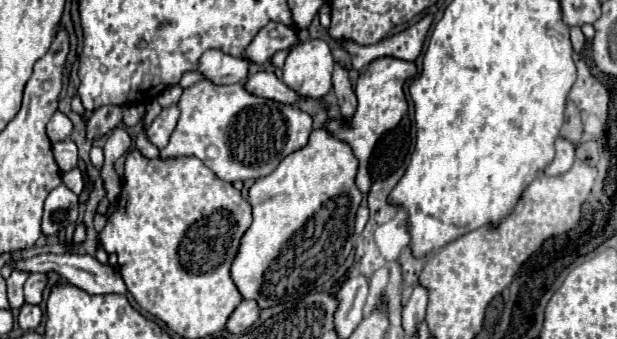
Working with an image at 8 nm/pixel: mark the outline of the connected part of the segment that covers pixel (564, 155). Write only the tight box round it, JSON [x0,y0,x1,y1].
[544,136,574,176]

